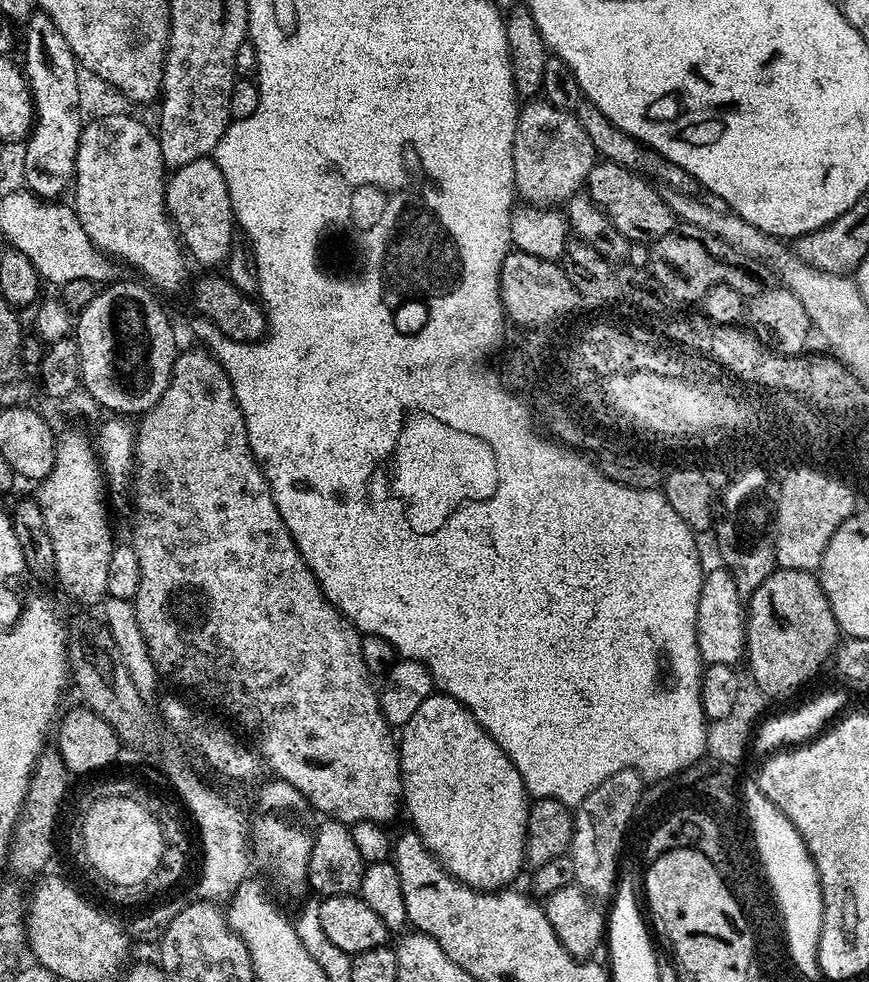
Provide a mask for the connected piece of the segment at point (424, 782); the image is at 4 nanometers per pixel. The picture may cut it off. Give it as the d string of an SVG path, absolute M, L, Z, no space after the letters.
M433 694L418 706L414 718L406 722L398 732L398 751L400 754L400 782L402 785L402 808L408 811L408 816L412 819L411 827L420 835L422 842L436 857L441 866L444 867L455 880L461 884L468 884L473 890L504 890L508 883L519 874L520 868L525 867L524 843L526 842L526 826L528 825L528 810L530 807L530 792L525 788L524 781L518 774L514 762L494 742L494 738L488 733L484 725L480 724L470 714L470 710L464 704L460 704L450 694Z

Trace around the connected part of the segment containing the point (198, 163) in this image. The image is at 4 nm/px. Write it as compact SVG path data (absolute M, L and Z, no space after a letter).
M195 159L169 175L165 183L165 211L191 259L193 256L204 266L223 265L227 261L236 223L229 190L215 159Z

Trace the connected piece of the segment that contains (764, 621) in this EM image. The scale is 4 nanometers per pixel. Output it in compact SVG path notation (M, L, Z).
M777 567L775 571L766 578L756 590L751 598L746 601L746 665L752 673L750 679L765 692L768 698L774 696L788 696L791 692L796 692L803 686L807 680L812 680L820 672L820 667L837 651L836 639L841 639L842 633L836 619L832 613L832 607L828 599L824 597L824 591L820 585L819 579L812 572L803 572L802 570L790 570L789 568Z

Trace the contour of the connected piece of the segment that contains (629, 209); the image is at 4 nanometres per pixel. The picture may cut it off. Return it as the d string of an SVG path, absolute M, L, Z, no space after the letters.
M598 162L590 170L586 181L590 199L614 222L614 226L629 242L655 242L661 240L674 226L670 206L661 198L659 191L645 177L626 170L614 162Z

